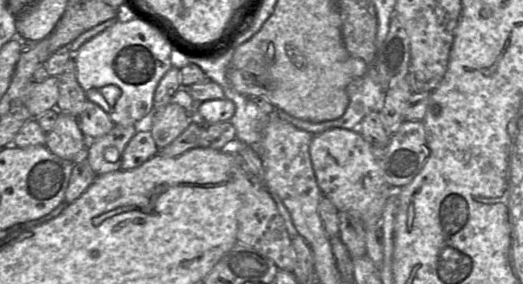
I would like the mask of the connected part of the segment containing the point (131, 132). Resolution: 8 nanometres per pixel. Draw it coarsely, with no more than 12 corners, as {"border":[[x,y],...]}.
{"border":[[117,124],[87,147],[96,177],[121,170],[134,126]]}

